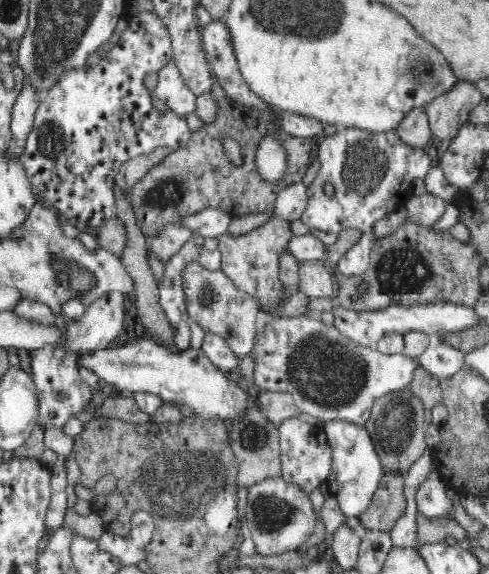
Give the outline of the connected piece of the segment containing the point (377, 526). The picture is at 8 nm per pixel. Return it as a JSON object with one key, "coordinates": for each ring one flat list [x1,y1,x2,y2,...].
{"coordinates":[[387,474,381,478,369,506,359,515,359,522,366,532,379,530,391,533,406,508,403,489,403,478,400,476]]}

